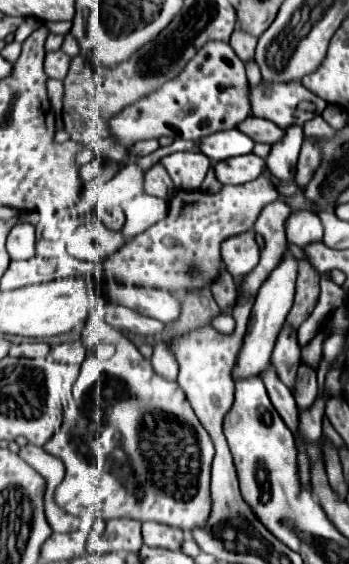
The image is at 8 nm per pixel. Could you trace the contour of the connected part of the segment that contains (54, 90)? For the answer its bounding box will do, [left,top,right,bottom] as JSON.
[47,79,63,121]

